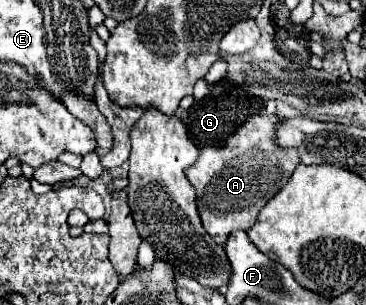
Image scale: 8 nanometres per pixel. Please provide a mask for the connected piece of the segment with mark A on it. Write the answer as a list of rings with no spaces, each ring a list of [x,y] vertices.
[[[252,115],[226,139],[224,145],[202,147],[198,161],[186,169],[186,177],[196,189],[202,225],[220,247],[226,245],[232,231],[246,231],[256,223],[260,209],[290,181],[296,165],[300,163],[298,149],[276,145],[278,121],[282,121],[278,115]]]

